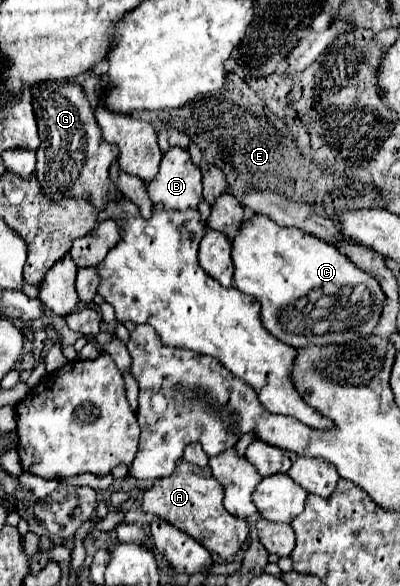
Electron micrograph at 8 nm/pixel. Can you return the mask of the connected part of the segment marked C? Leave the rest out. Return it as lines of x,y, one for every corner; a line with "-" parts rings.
254,214
242,222
236,238
232,240
234,260
234,288
242,294
250,294
260,302
262,326
288,346
304,344
342,344
356,340
358,336
370,336
382,314
384,292
380,284
356,268
346,256
336,252
336,246
296,228
278,226
274,220
262,214

